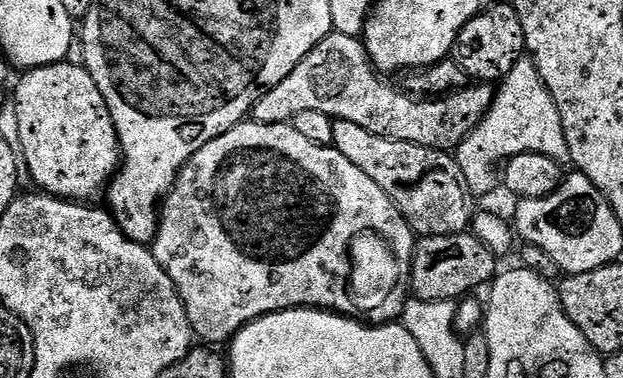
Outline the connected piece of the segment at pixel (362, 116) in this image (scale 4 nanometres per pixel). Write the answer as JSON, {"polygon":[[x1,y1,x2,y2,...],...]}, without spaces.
{"polygon":[[334,31,324,37,280,85,262,92,254,103,252,119,256,123,290,123,300,113,315,111,352,121,352,125,360,125,360,129,368,129,368,133,376,133,376,137,454,153,468,133,480,125,494,100,495,88,481,81,461,87,451,95,415,97,402,89,393,91,381,78,385,79,376,73,363,40,357,35,345,36]]}

